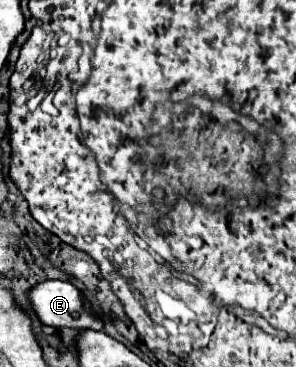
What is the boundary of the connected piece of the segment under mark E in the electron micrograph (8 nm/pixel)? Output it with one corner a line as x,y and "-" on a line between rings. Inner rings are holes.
45,280
29,288
27,298
41,324
55,328
101,330
103,322
93,314
81,292
63,280

